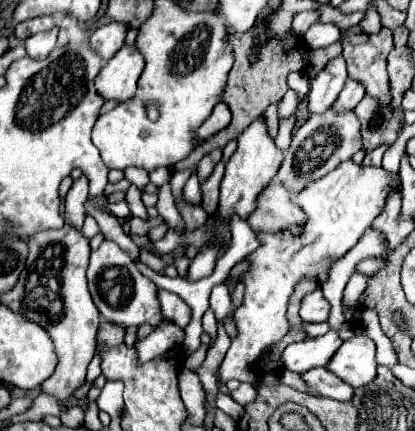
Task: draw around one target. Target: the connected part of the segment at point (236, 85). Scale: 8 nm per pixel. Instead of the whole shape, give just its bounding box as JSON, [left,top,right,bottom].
[175,29,305,171]

